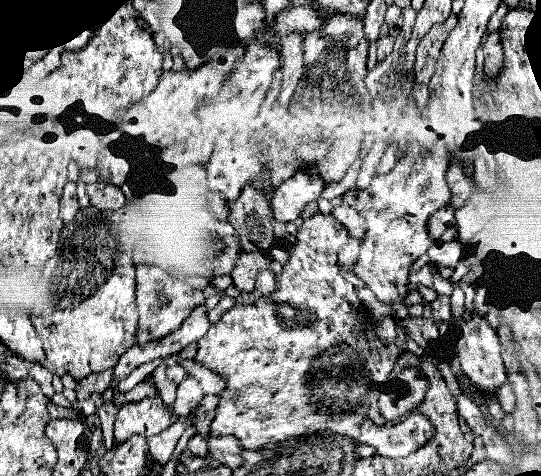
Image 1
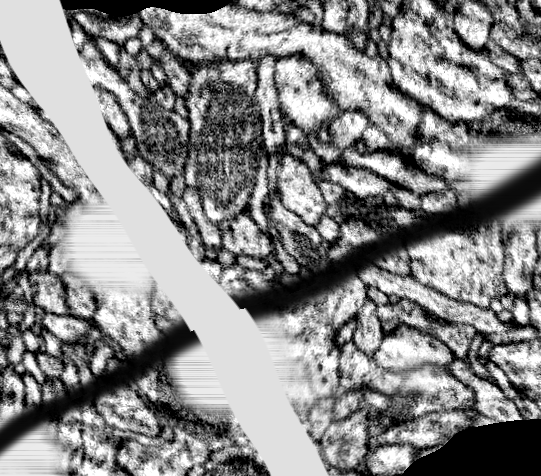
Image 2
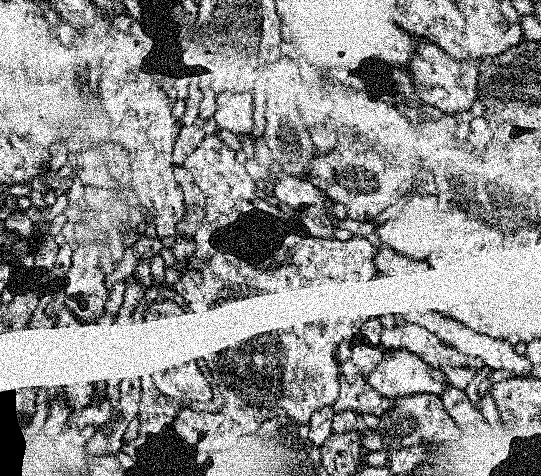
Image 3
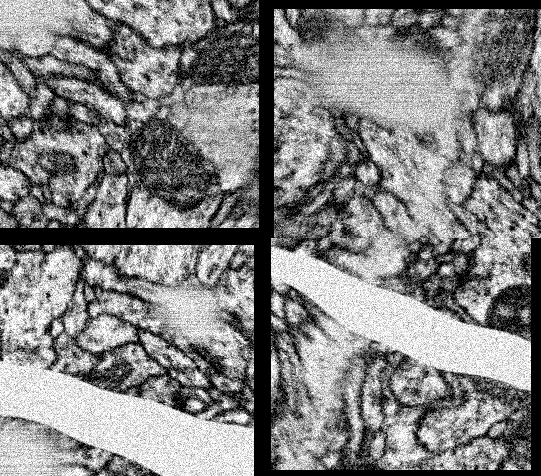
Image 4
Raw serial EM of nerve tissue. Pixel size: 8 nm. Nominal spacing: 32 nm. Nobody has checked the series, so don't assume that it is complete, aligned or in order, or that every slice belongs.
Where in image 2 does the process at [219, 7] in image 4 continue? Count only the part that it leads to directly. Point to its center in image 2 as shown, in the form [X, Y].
[520, 88]

